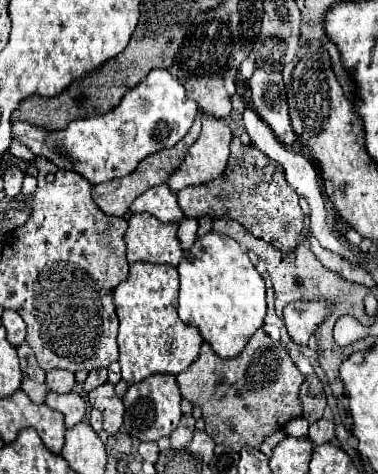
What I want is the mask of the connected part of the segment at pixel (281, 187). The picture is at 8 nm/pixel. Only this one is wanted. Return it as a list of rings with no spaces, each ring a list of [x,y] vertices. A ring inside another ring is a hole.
[[[239,138],[231,140],[231,148],[237,148],[237,160],[231,160],[233,166],[227,166],[227,170],[219,178],[215,178],[213,182],[201,184],[201,186],[187,186],[187,188],[183,188],[183,190],[177,192],[177,200],[179,200],[179,206],[181,206],[183,214],[187,218],[211,216],[211,218],[231,218],[231,220],[237,220],[253,236],[257,236],[257,238],[261,238],[265,242],[277,244],[277,248],[281,252],[289,254],[301,242],[301,232],[303,232],[303,226],[305,226],[305,216],[301,212],[297,192],[285,180],[283,166],[277,164],[275,160],[271,160],[269,156],[265,156],[253,144],[245,146]]]

